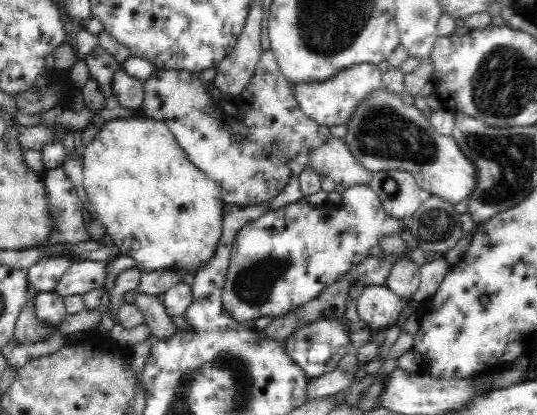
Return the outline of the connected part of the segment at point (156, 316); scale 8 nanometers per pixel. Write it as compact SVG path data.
M132 290L123 293L122 301L123 305L133 304L139 309L144 323L150 327L156 339L169 339L177 331L177 326L173 325L157 296Z

